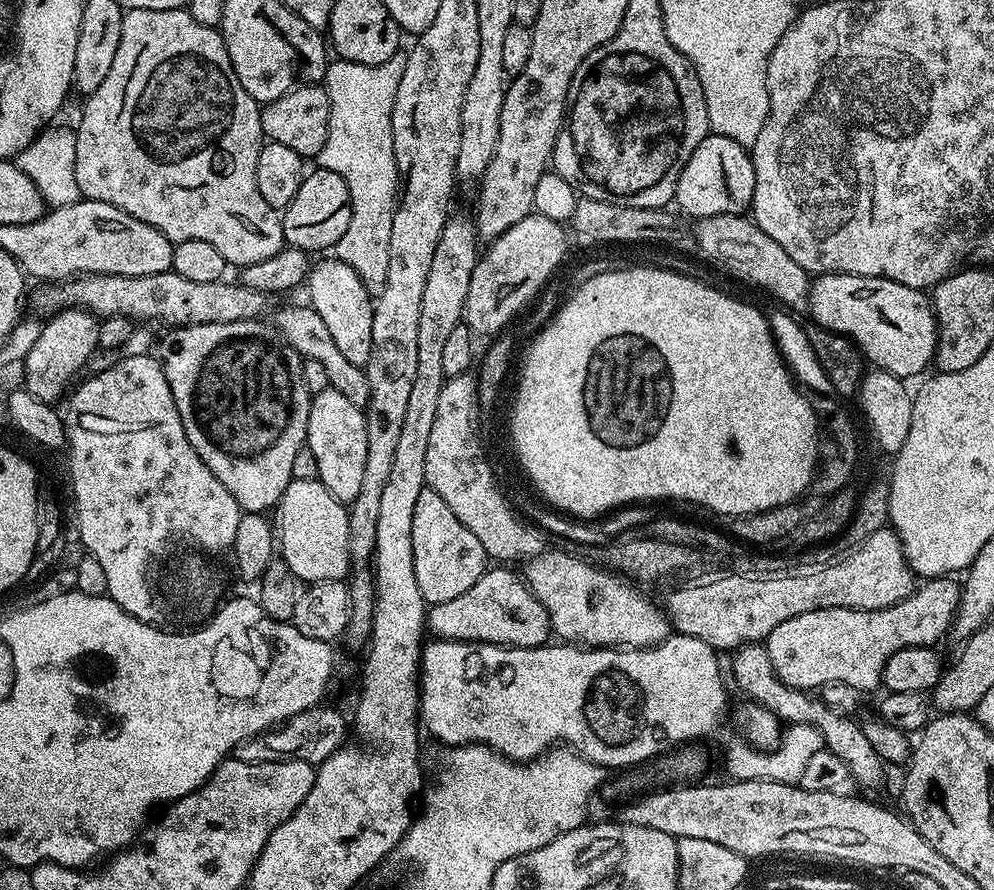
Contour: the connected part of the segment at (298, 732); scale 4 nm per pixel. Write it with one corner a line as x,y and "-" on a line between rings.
317,706
302,710
295,718
267,732
259,732
254,738
242,742
234,753
235,759
251,764
262,762
282,762
283,760
301,760
313,766
319,766
330,754
345,747
344,740
350,736
350,724
336,708

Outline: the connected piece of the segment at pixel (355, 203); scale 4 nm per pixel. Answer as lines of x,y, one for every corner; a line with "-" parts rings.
403,51
396,52
378,66
362,66
336,58
329,63
322,81
328,90
330,126
318,164
346,182
352,203
350,226
346,226
346,234
338,238
334,256
362,278
369,294
379,294
386,286
386,266
390,262
390,226
398,199
392,111
398,82
402,82
402,70
406,70

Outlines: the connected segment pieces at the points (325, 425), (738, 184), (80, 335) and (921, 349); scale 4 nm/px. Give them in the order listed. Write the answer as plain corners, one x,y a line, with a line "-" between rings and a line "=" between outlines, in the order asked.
328,387
315,393
308,419
308,439
306,446
318,461
318,478
346,506
358,494
362,482
362,466
366,466
366,415
364,408
350,402
338,390
=
710,134
698,142
690,162
682,170
676,187
675,203
686,215
705,220
718,214
739,216
752,207
754,198
754,162
751,151
734,138
=
65,308
63,312
51,315
43,325
41,334
38,335
38,342
34,343
22,363
23,387
27,392
45,402
56,402
60,395
63,397
77,379
75,376
79,374
80,368
82,372
88,359
100,348
99,329
100,320
83,308
=
826,272
811,281
806,308
812,311
811,319
815,323
853,340
865,361
879,371
909,378
918,375
927,364
933,363
936,352
936,312
932,309
927,291
902,286
902,282
894,282
890,278

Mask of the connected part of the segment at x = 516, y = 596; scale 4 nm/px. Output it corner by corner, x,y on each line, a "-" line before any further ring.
489,567
482,578
478,578
478,582
474,582
474,586
466,590
466,594
451,602
431,605
426,612
427,631
442,640
457,640
467,644
505,644
507,648
538,648
547,645
553,630
546,606
542,606
542,602
538,602
538,598
528,589
527,583
508,568
511,567

